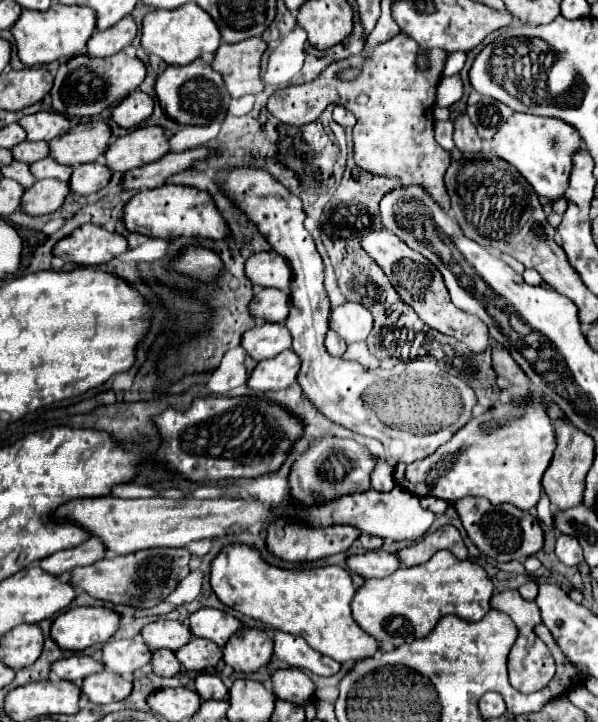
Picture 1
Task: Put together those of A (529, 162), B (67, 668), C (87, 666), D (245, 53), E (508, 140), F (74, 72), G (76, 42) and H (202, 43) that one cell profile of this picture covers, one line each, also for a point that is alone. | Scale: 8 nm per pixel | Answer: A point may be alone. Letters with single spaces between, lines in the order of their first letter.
A E
B C
D
F
G
H

